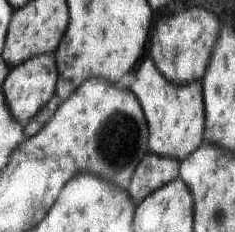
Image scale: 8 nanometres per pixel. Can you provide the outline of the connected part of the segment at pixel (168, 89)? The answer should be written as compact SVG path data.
M143 59L137 69L135 83L131 90L141 104L149 128L149 153L161 157L175 158L181 163L192 154L203 142L205 131L205 106L202 92L202 80L190 84L175 85L153 65L151 59Z

